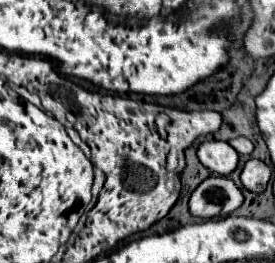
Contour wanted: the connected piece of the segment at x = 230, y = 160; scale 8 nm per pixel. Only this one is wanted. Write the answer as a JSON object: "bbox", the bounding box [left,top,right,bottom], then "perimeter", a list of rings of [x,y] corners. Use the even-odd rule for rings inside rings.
{"bbox":[198,142,238,174],"perimeter":[[[202,142],[198,146],[198,160],[214,174],[230,174],[238,166],[238,152],[228,142]]]}

